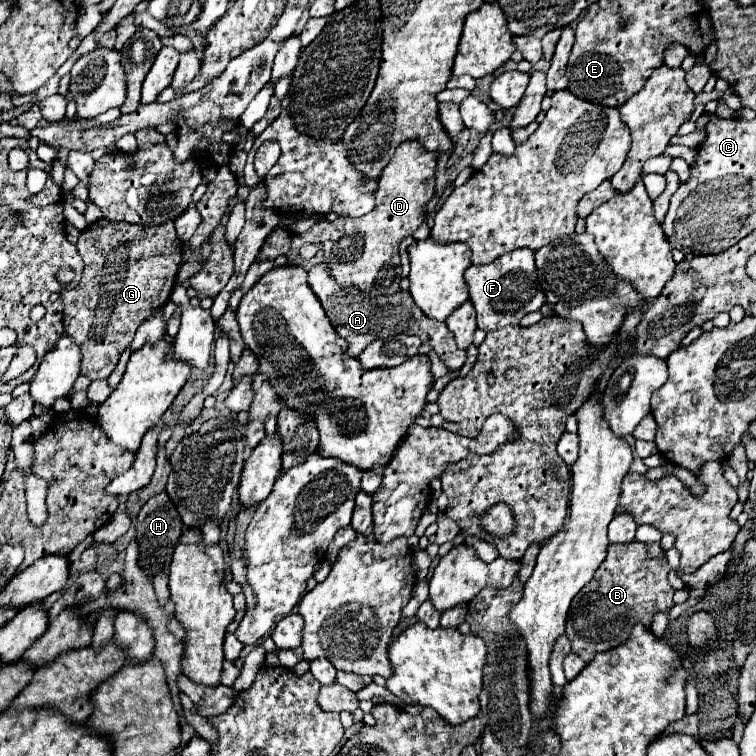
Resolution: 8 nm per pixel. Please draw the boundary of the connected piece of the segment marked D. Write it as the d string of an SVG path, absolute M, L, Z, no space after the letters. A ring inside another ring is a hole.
M402 142L396 154L384 168L378 180L376 208L362 218L338 218L336 222L348 222L348 234L340 230L330 230L332 236L331 252L324 254L330 264L332 276L338 284L356 284L362 292L372 292L380 288L380 294L394 294L400 290L402 270L398 246L402 238L414 234L414 230L424 222L426 204L434 196L434 172L438 162L438 152L428 152L420 142Z

